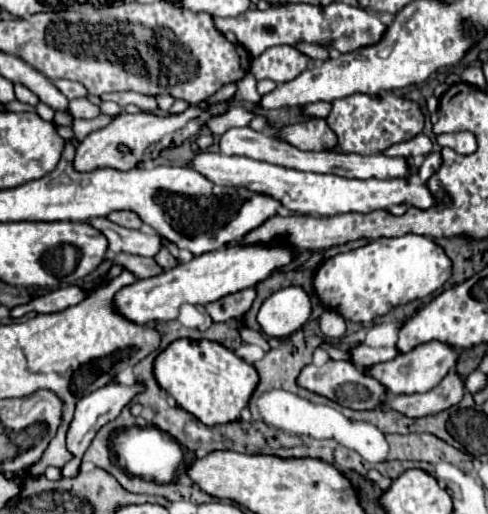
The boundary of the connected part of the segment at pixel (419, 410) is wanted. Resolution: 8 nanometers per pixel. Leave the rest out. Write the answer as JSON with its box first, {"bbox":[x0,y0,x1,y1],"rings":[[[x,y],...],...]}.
{"bbox":[382,370,464,418],"rings":[[[450,370],[444,380],[424,392],[424,394],[410,394],[410,396],[390,396],[384,400],[382,408],[392,408],[408,418],[422,418],[430,414],[438,414],[454,404],[458,404],[464,396],[464,378],[458,374],[458,370]]]}

